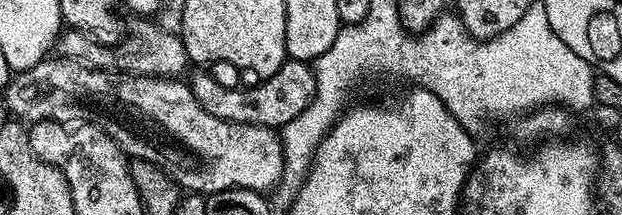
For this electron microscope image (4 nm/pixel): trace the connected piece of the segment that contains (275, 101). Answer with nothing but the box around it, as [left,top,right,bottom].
[189,60,315,128]

